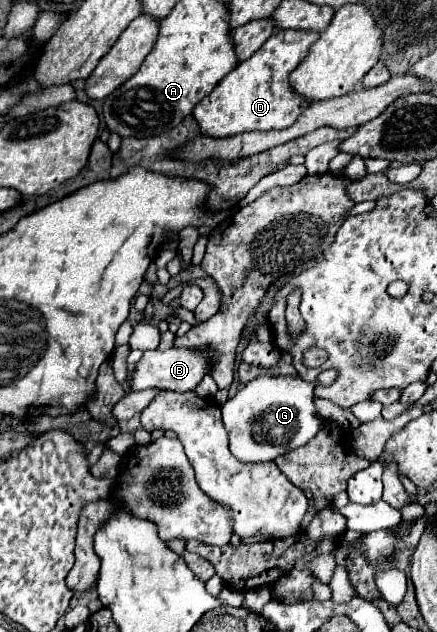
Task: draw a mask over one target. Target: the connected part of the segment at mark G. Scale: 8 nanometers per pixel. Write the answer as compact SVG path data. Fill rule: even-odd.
M256 377L222 405L222 415L230 451L244 463L274 461L278 455L306 445L324 427L324 419L314 407L314 383L302 377Z

